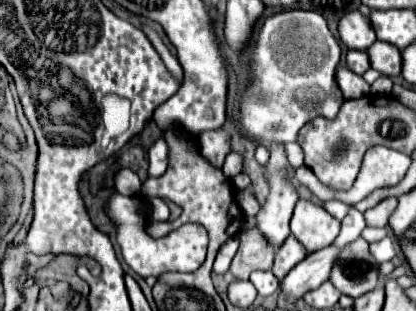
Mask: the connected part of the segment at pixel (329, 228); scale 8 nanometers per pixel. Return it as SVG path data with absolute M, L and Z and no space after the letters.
M299 199L291 217L291 233L311 253L335 241L339 235L339 221L323 205Z

